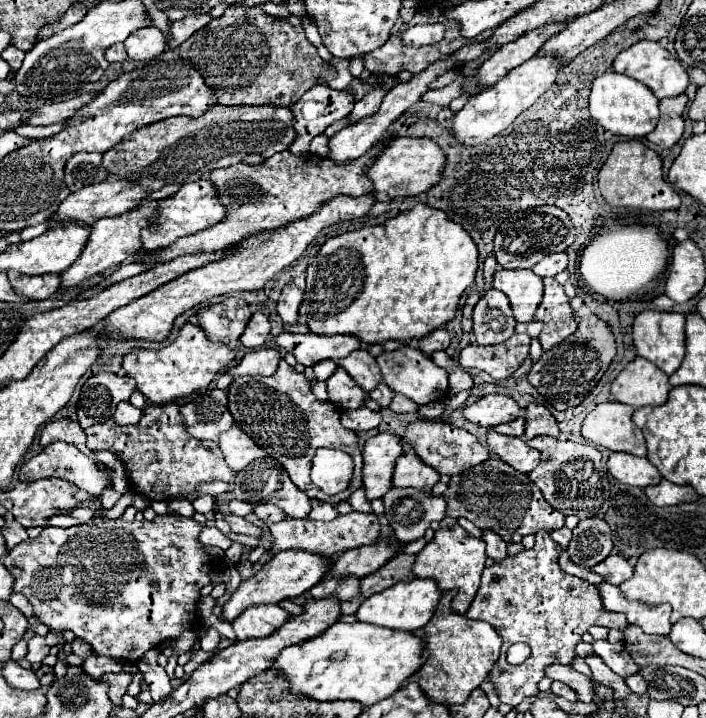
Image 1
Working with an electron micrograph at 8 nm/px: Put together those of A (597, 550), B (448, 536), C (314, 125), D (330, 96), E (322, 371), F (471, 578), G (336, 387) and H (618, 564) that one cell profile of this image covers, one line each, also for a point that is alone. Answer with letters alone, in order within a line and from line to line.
A
B F
C D
E
G
H

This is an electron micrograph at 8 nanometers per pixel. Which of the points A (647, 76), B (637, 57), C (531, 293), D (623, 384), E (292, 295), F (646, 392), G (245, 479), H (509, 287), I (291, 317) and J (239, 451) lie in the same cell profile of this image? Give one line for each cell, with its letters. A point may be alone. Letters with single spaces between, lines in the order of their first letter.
A B
C H
D F
E I
G
J

